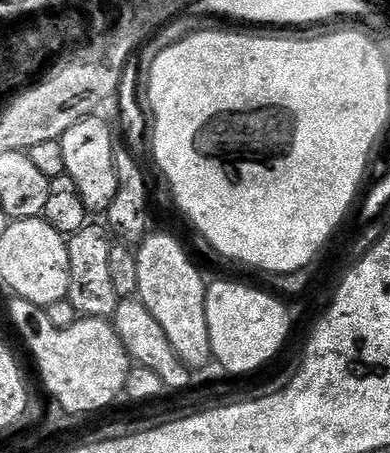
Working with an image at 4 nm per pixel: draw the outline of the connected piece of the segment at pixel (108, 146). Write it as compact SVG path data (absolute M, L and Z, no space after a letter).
M92 113L86 119L77 121L61 140L61 153L65 155L65 175L75 186L74 194L83 202L84 208L88 212L99 211L106 212L107 206L111 203L117 191L117 162L115 163L115 143L111 140L111 127L103 119L98 119L98 114Z

